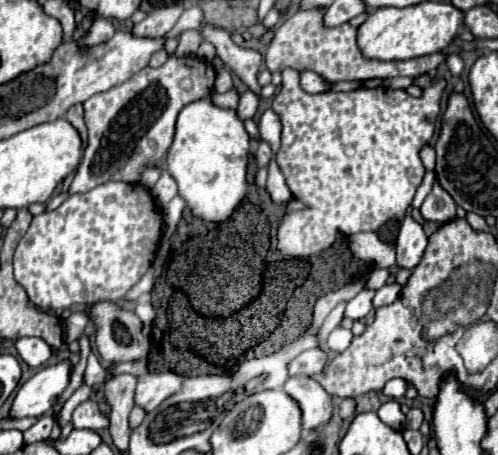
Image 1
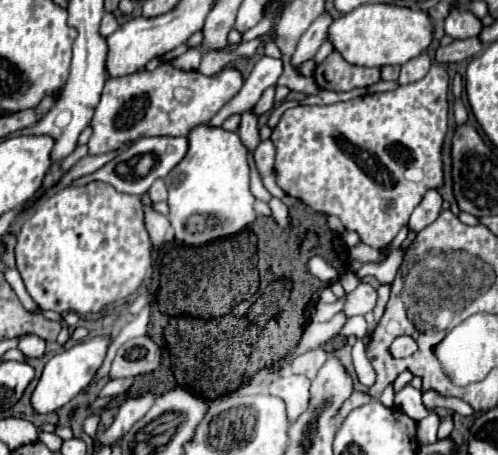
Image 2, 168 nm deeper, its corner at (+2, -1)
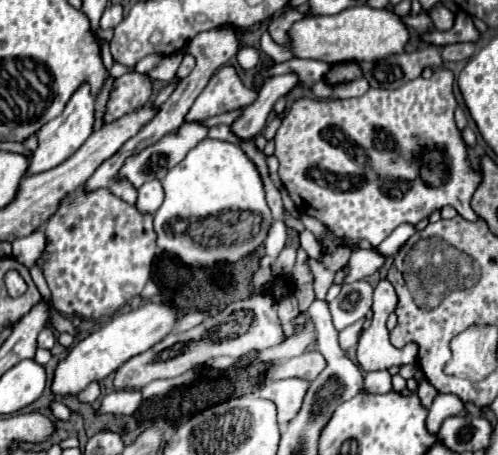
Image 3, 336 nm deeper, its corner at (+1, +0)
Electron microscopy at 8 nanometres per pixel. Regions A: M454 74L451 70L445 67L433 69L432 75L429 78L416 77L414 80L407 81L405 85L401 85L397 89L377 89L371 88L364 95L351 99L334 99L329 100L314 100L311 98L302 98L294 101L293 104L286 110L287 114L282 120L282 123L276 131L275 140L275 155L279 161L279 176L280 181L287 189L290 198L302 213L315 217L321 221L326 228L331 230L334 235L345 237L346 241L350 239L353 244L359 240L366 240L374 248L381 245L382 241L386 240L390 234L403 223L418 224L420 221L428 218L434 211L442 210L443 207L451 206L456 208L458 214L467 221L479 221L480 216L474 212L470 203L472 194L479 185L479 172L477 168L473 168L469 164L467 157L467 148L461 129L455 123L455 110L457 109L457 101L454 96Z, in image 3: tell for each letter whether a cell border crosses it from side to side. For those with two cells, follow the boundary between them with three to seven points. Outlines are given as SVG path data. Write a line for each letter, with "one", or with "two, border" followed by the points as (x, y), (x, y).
A: one

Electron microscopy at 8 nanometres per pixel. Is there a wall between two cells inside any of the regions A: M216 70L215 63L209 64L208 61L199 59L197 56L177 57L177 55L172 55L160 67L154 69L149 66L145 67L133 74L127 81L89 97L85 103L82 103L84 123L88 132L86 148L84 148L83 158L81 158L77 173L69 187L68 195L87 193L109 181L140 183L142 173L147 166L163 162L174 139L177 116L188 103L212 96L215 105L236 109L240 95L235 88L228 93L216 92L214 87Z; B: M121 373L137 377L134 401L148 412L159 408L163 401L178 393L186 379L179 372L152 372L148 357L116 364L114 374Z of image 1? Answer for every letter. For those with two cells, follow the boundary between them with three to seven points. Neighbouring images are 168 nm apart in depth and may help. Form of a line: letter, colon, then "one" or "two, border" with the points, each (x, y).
A: one
B: one

